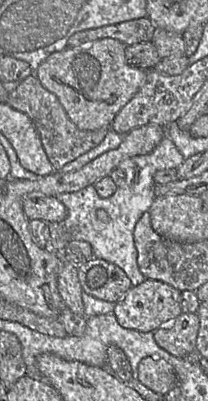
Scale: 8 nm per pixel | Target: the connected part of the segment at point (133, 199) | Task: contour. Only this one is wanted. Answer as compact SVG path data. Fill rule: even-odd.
M166 135L159 145L150 153L122 160L118 167L126 173L125 185L117 187L109 197L100 197L93 185L88 185L75 192L64 192L55 197L62 202L67 210L64 220L56 224L55 233L67 233L69 239L88 242L93 251L93 257L103 259L119 266L129 277L132 286L146 280L137 264L137 249L134 243L134 229L144 212L148 211L155 199L154 174L163 169L179 167L185 158L175 146L173 140ZM139 167L139 172L135 168ZM98 209L104 209L109 215L108 222L101 222L96 216Z

